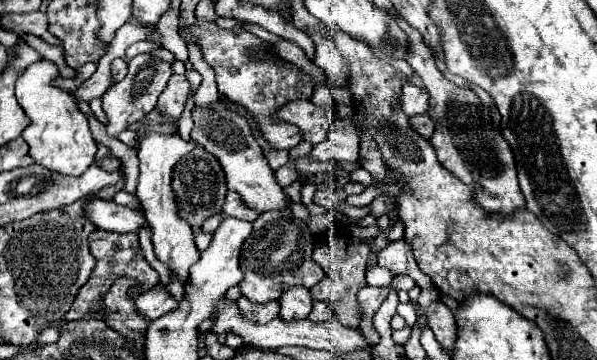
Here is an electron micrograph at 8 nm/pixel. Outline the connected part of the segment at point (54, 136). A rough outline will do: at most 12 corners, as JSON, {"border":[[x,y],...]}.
{"border":[[31,64],[17,102],[35,164],[81,176],[97,144],[57,66]]}

